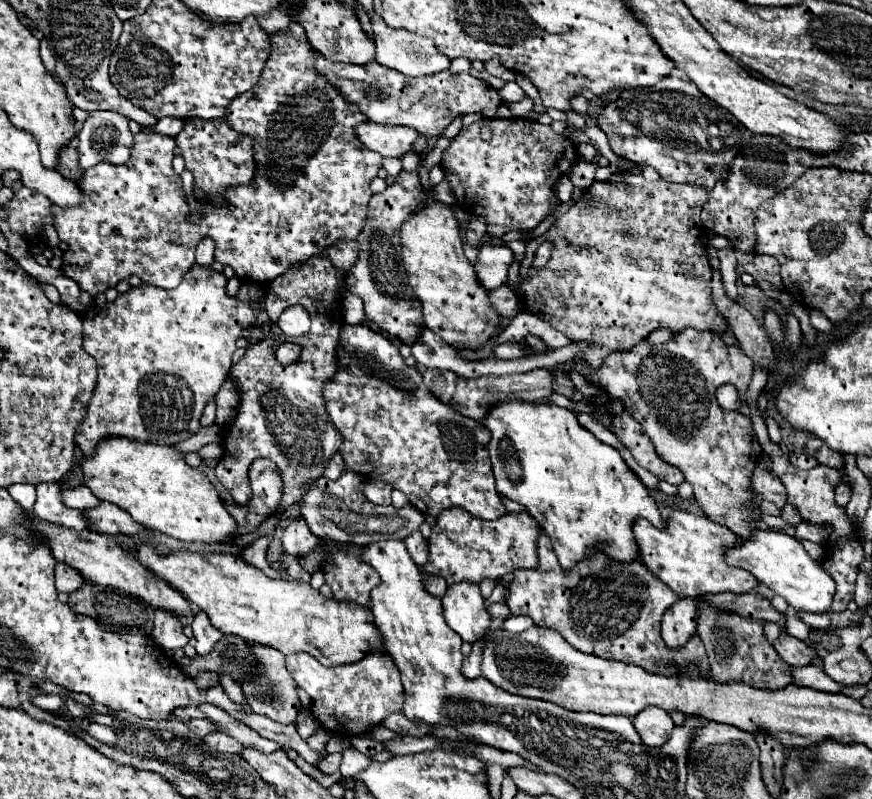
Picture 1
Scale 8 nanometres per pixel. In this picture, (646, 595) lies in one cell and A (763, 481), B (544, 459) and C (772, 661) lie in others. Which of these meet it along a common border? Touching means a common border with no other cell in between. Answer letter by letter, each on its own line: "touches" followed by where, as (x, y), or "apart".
A: apart
B: touches (557, 556)
C: touches (705, 653)

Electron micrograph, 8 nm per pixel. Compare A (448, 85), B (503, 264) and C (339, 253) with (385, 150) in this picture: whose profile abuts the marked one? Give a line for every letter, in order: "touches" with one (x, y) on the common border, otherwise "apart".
A: touches (395, 125)
B: apart
C: apart

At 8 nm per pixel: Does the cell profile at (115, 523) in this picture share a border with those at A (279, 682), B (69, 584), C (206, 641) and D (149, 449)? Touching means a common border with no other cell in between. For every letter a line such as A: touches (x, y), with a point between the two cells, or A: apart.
A: apart
B: apart
C: apart
D: touches (125, 511)

